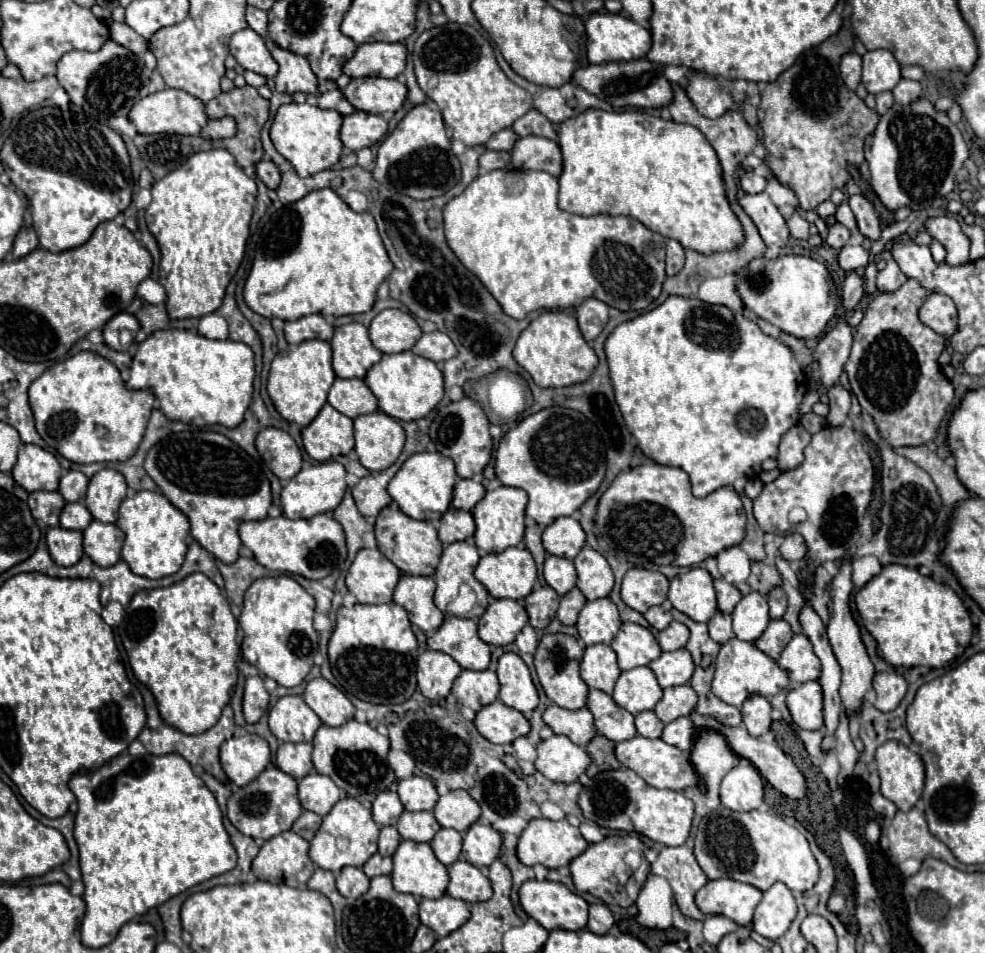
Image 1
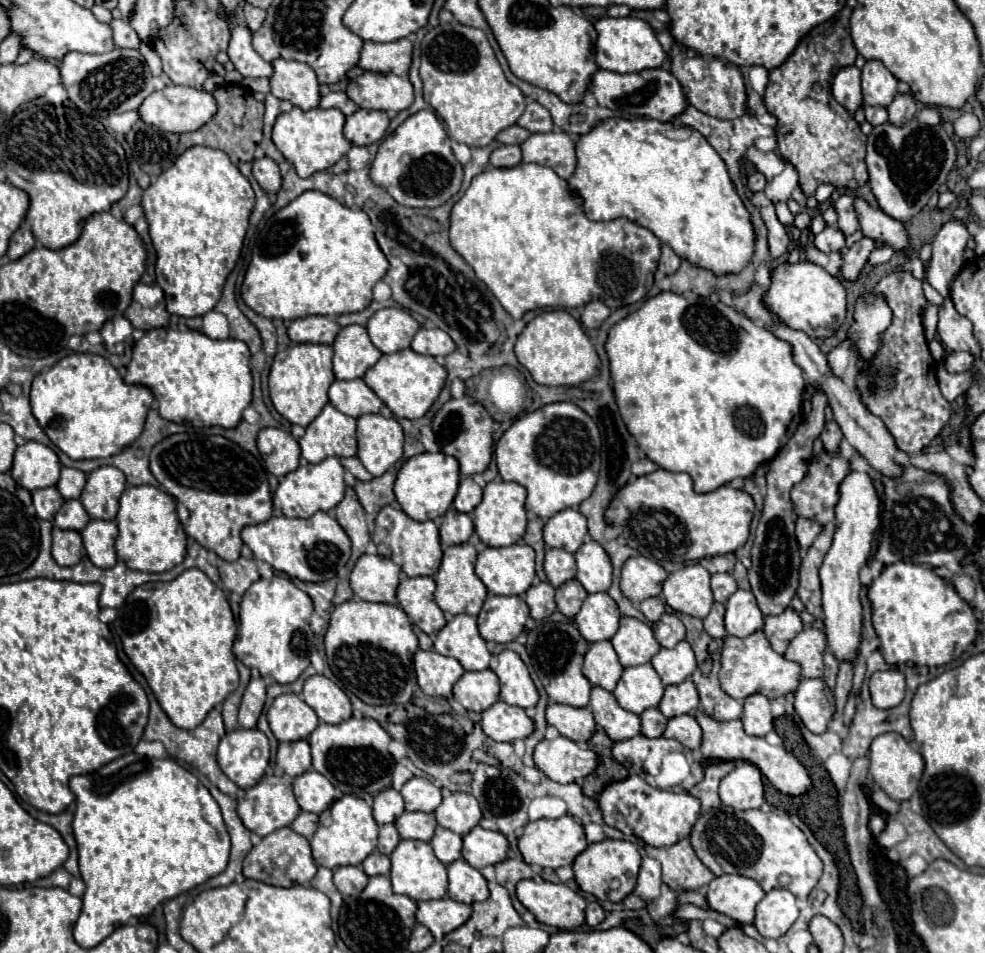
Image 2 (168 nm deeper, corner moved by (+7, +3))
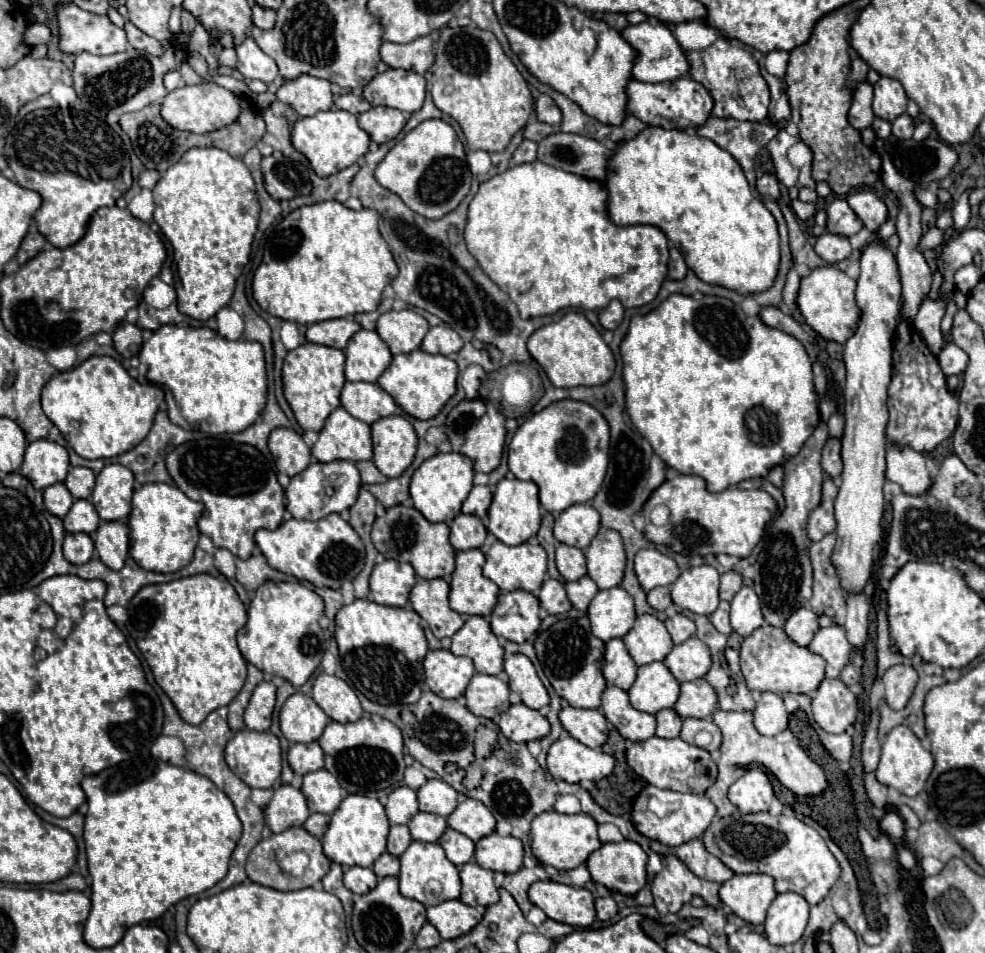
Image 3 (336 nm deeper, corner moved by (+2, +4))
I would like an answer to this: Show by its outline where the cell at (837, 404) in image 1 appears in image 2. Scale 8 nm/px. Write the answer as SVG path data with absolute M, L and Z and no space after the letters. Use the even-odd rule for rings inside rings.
M836 420L826 422L824 432L820 434L820 438L822 438L826 450L838 450L840 440L842 440L842 430L840 430L840 426L836 426Z

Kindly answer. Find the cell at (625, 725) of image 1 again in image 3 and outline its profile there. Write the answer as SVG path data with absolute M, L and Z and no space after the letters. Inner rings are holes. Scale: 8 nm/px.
M607 687L603 693L603 715L607 717L609 723L617 727L623 739L629 741L645 741L655 735L655 717L643 711L637 711L629 703L627 691L619 687Z

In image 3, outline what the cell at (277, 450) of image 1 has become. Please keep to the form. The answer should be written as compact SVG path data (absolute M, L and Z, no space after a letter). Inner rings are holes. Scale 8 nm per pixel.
M279 427L279 429L271 431L271 435L269 435L269 449L271 449L271 455L275 459L277 469L281 473L289 475L289 477L301 473L311 461L309 445L293 429Z

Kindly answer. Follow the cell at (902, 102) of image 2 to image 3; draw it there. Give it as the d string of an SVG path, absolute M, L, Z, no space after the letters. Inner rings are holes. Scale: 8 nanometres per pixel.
M905 113L905 115L899 115L895 121L893 121L893 135L899 139L899 141L905 141L905 139L911 139L913 137L913 119Z

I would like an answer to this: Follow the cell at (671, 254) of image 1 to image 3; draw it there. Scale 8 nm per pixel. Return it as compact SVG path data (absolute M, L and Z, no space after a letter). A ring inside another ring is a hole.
M671 247L671 259L669 259L669 279L683 279L687 273L687 265L683 255Z

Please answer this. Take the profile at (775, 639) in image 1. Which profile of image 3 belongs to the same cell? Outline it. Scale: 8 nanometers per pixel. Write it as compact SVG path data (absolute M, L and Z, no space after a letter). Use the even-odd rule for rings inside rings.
M797 609L785 623L785 633L797 643L797 645L809 645L809 641L815 637L815 633L821 629L819 617L811 609Z

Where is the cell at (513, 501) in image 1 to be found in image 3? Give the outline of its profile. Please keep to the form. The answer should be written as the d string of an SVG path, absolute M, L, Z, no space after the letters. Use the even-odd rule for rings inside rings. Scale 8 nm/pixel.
M503 477L497 483L493 493L493 503L487 515L487 531L493 533L505 545L521 545L529 537L537 535L541 525L541 505L539 505L539 489L533 481L521 481L515 477Z

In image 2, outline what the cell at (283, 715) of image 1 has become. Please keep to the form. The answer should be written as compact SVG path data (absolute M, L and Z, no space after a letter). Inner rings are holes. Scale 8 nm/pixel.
M280 694L268 708L266 716L280 742L306 740L318 726L316 712L298 694Z

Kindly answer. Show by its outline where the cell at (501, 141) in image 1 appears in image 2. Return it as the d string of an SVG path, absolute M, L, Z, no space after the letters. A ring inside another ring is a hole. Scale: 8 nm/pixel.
M514 124L514 126L504 128L504 130L496 136L496 140L498 140L500 144L522 144L528 136L530 136L528 130L524 130L524 128L520 128L520 126Z

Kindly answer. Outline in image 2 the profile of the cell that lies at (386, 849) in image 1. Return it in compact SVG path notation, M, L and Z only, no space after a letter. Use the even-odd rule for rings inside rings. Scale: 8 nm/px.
M384 824L384 826L380 826L378 846L376 846L376 850L378 850L380 854L390 856L392 850L398 846L398 842L400 842L400 834L398 834L398 830L394 828L394 824Z

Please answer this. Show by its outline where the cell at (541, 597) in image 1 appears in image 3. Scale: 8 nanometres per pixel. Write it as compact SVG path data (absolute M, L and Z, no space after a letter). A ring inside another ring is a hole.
M547 579L539 591L539 601L541 607L547 609L547 613L557 615L557 613L565 613L569 611L573 605L571 601L565 597L565 585L557 579Z

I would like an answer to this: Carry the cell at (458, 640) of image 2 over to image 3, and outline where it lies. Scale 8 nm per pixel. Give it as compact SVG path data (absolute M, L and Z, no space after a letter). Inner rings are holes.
M469 617L451 641L451 653L471 657L479 673L499 675L503 671L503 647L485 617Z

